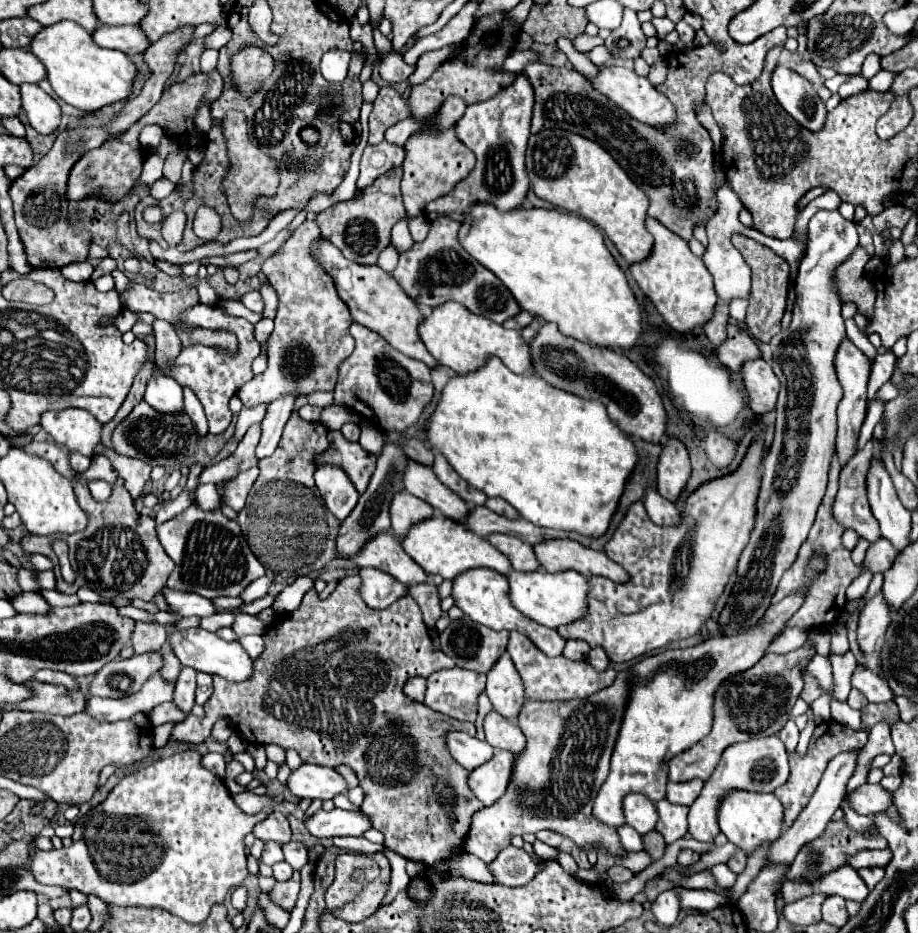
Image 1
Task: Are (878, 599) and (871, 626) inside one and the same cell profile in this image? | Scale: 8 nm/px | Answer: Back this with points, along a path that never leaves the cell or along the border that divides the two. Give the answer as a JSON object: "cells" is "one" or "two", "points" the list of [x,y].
{"cells":"one","points":[[876,613]]}

